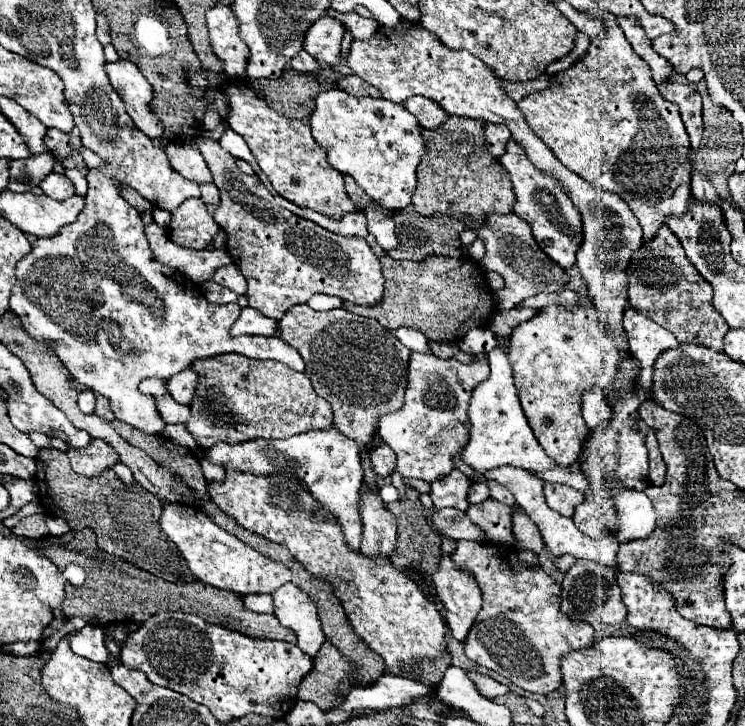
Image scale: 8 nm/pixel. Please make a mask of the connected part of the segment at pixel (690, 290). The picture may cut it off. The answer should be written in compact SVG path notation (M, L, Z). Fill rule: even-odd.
M661 226L651 242L643 242L643 246L635 250L627 266L627 282L629 304L639 310L639 314L673 332L679 342L705 344L723 350L723 336L729 326L711 304L713 290L687 260L679 238L667 226Z

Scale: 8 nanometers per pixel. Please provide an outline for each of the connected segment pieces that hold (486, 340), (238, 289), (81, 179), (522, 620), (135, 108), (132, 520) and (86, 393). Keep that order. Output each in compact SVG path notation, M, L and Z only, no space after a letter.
M483 326L483 328L473 328L465 334L465 338L459 342L459 348L467 354L487 354L489 350L493 350L497 346L495 342L495 334L489 326Z
M231 262L223 268L217 268L211 276L211 282L219 284L219 286L225 286L229 290L233 290L237 296L245 296L247 292L247 284L245 284L245 278L241 274L241 270Z
M66 168L65 175L74 183L75 194L85 197L88 192L88 182L85 176L77 168Z
M459 540L455 552L451 554L455 568L471 574L477 580L481 594L483 594L483 602L485 602L483 612L477 614L473 628L463 642L465 654L475 664L503 674L505 678L509 678L513 684L517 684L519 688L523 688L527 692L547 694L561 686L561 658L573 650L585 650L585 648L593 646L593 642L597 640L595 630L593 630L593 626L587 626L587 624L575 624L559 612L561 588L543 572L543 568L539 564L523 566L519 562L519 566L513 566L505 558L499 556L497 548L499 546L495 546L495 544Z
M119 58L117 62L107 62L105 68L115 92L125 102L127 114L133 118L135 126L143 130L149 138L161 138L163 126L149 110L153 90L143 74L137 70L135 62L131 62L129 58Z
M55 448L39 450L35 456L37 472L33 482L37 486L37 496L45 514L55 518L65 518L69 528L83 530L91 528L97 534L99 548L127 558L131 564L149 570L151 574L171 580L171 582L193 582L195 576L189 570L185 558L179 554L175 544L161 530L161 502L155 494L147 492L143 486L123 484L111 468L103 470L99 476L87 478L75 474L67 462L67 454Z
M87 388L79 394L79 410L87 414L87 412L93 412L93 408L95 408L95 392Z

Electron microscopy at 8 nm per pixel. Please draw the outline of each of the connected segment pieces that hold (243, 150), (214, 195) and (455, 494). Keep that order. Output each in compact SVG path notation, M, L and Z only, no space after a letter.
M227 128L227 132L221 136L219 144L221 144L221 146L223 146L231 156L249 162L253 168L259 168L259 164L257 164L257 160L253 158L253 154L251 154L247 142L245 142L237 132L233 132L231 128Z
M213 182L209 184L201 184L201 200L205 204L217 204L219 202L219 190Z
M453 470L445 478L431 482L429 496L433 500L433 506L453 506L459 510L467 510L469 508L469 500L467 500L469 486L471 486L469 476L465 476L459 470Z

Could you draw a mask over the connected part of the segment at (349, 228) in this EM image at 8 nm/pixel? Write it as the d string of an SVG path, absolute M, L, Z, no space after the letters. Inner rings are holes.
M277 192L273 194L275 196L275 202L287 210L291 210L293 214L301 216L301 218L307 218L307 220L313 220L315 224L331 230L331 232L337 232L337 234L343 234L343 236L367 236L367 218L363 212L347 212L343 214L341 218L331 218L331 216L325 216L321 212L315 212L315 210L309 210L309 208L301 208L301 206L295 206L293 202L281 198Z

